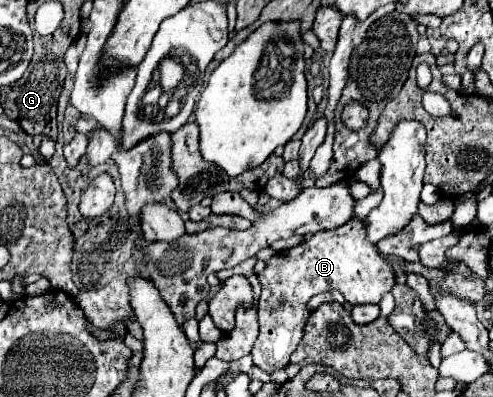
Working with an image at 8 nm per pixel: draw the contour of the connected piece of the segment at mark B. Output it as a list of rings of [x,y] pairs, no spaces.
[[[359,218],[341,228],[315,234],[311,240],[275,254],[259,274],[263,294],[255,300],[259,310],[259,338],[251,350],[253,362],[271,372],[275,366],[287,366],[291,352],[297,348],[305,322],[309,318],[307,300],[319,292],[337,288],[345,290],[349,304],[379,304],[383,294],[391,292],[395,282],[393,260],[379,254],[377,246],[367,240],[365,224]]]

